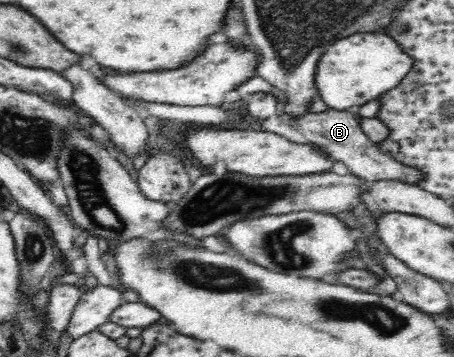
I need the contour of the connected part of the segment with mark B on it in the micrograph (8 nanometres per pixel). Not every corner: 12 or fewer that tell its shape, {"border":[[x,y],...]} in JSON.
{"border":[[380,100],[282,125],[302,133],[358,177],[420,186],[426,172],[380,150],[362,130]]}

